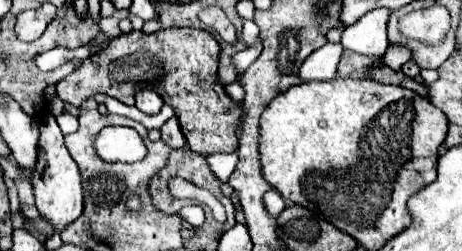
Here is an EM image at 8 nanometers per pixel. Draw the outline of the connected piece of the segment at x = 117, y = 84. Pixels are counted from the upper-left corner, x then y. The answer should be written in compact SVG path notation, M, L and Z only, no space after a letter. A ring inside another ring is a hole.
M173 27L148 35L133 30L130 36L112 38L102 52L90 60L84 60L78 70L58 82L56 94L62 102L68 102L72 106L80 106L94 94L106 94L130 106L136 92L144 88L156 90L162 96L164 104L174 108L190 150L204 156L216 152L230 154L238 148L236 128L242 118L242 104L234 102L218 80L220 50L222 48L216 38L206 30ZM140 50L144 50L144 60L120 60ZM170 60L172 68L168 68Z

